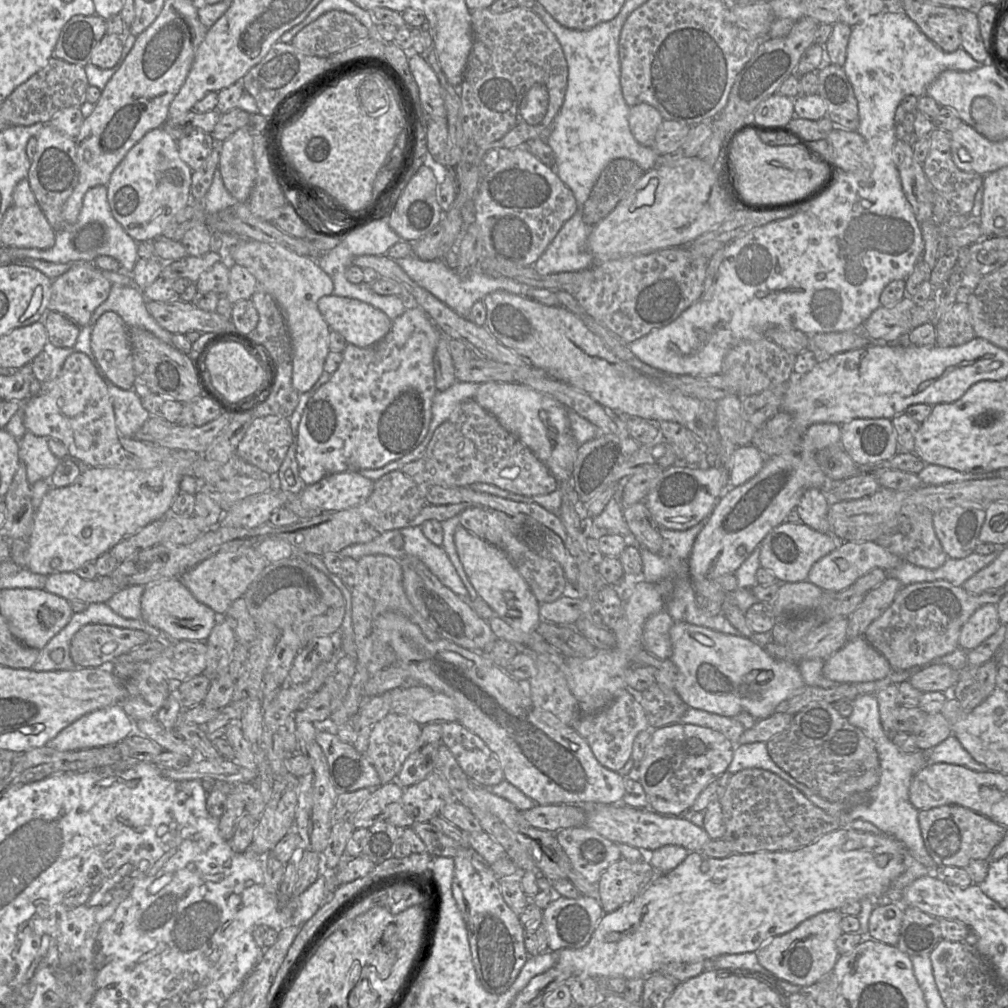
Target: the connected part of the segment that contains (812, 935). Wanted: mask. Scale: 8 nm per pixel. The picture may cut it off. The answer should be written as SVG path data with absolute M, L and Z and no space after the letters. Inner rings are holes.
M839 910L823 911L800 923L789 932L775 936L755 953L759 963L770 971L775 979L782 979L799 986L808 986L833 971L840 956L836 941L843 934Z

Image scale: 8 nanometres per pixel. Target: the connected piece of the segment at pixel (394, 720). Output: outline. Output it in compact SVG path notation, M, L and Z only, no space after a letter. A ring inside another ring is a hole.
M394 713L386 715L371 727L369 745L364 754L376 769L382 784L397 776L407 757L417 748L421 733L419 723Z

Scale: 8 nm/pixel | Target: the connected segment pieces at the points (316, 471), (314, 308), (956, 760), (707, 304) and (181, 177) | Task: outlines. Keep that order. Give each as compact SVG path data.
M419 306L406 309L406 311L392 320L390 331L378 342L368 347L359 347L348 344L343 354L343 359L337 370L332 373L328 382L323 384L307 402L297 430L296 459L299 474L306 485L313 485L326 476L363 469L378 469L395 461L413 451L425 438L432 419L432 400L437 392L435 385L435 369L433 357L441 332Z
M240 239L225 253L228 265L246 267L278 304L292 342L292 384L300 393L309 391L324 372L331 329L318 309L320 298L333 294L331 277L314 259L299 255L279 244Z
M953 734L931 749L926 766L936 763L964 766L977 772L989 771L986 766L972 758Z
M888 8L886 11L870 16L866 20L852 27L846 61L843 69L852 85L859 110L859 126L857 132L864 138L866 146L862 153L863 167L861 170L845 172L837 169L829 169L825 181L802 203L790 207L793 208L791 216L767 223L752 229L747 234L735 238L723 246L719 267L715 274L713 285L707 289L705 295L670 324L651 331L647 335L629 343L630 351L643 363L663 371L670 375L689 375L694 377L708 377L720 374L723 360L728 351L737 343L743 341L756 341L764 338L764 331L768 327L781 327L800 331L807 335L828 332L844 332L859 330L862 323L879 307L882 290L893 280L905 280L914 270L914 266L924 248L924 242L920 226L915 218L912 208L907 201L902 189L899 172L893 160L893 145L896 140L896 123L894 115L900 102L906 96L921 97L926 95L930 84L944 71L972 71L982 64L975 61L964 49L959 48L954 52L944 52L936 46L919 29L900 8Z
M162 127L149 131L127 152L106 185L113 217L138 243L162 237L174 216L191 203L192 173L193 170L180 158L173 137Z

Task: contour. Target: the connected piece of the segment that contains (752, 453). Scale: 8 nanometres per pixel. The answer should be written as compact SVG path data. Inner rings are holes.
M755 446L738 447L731 456L729 486L740 486L753 478L764 461L765 456Z

